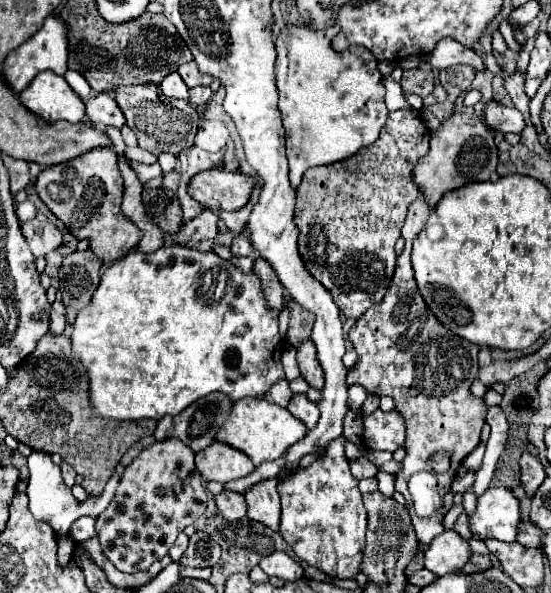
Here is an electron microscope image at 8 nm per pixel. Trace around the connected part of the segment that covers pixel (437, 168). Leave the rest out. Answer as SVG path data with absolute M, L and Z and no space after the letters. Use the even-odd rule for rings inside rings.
M454 113L446 119L430 139L430 151L414 167L414 181L434 207L446 191L458 189L468 183L488 181L498 165L498 147L494 143L494 133L478 115Z

